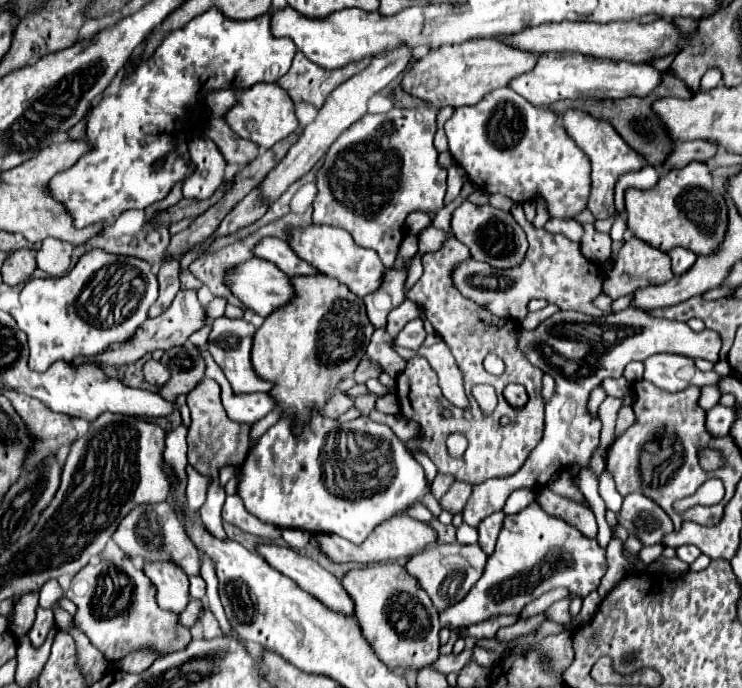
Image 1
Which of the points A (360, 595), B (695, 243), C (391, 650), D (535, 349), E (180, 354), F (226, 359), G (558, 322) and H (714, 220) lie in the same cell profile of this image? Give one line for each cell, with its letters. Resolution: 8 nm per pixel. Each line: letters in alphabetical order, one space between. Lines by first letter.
A C
B H
D G
E
F

